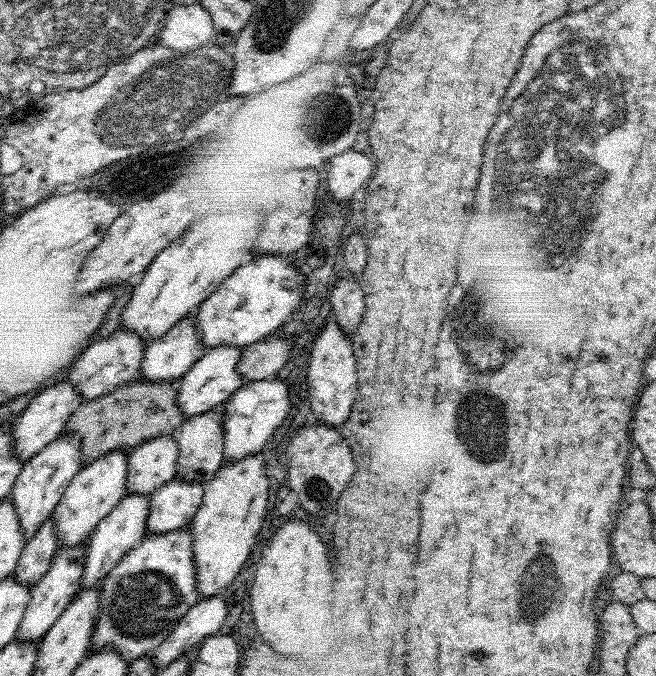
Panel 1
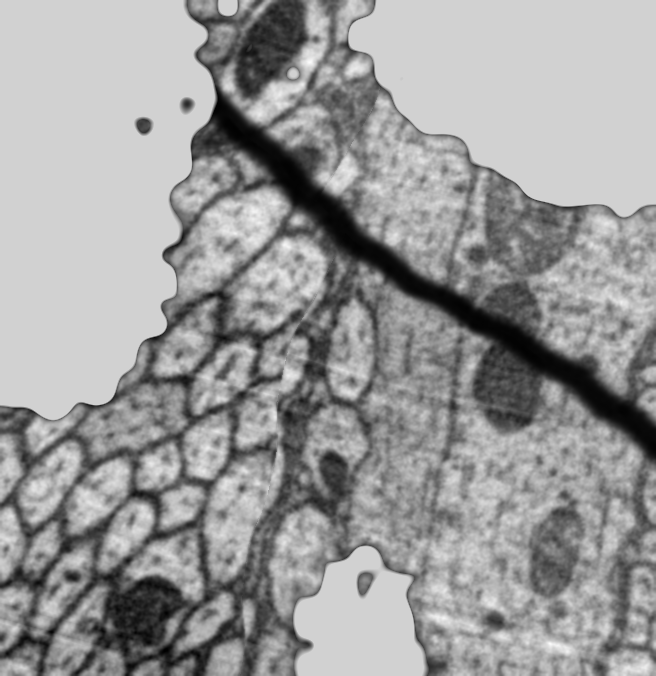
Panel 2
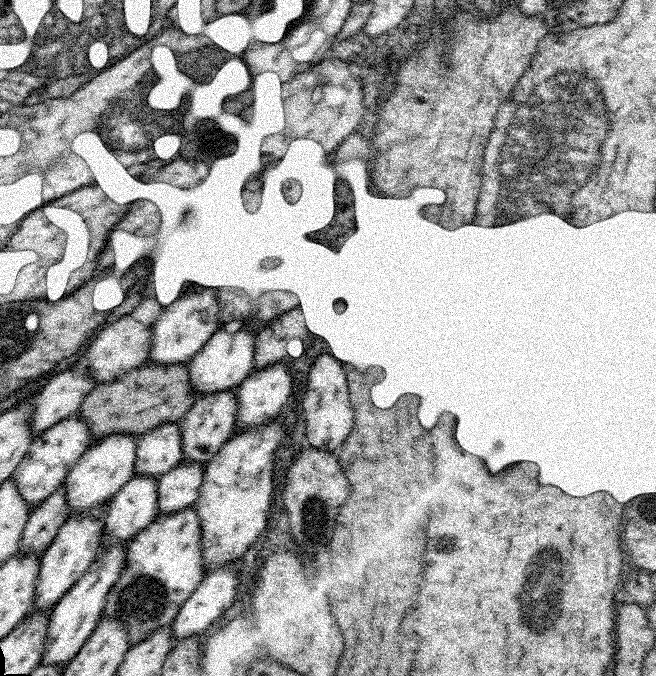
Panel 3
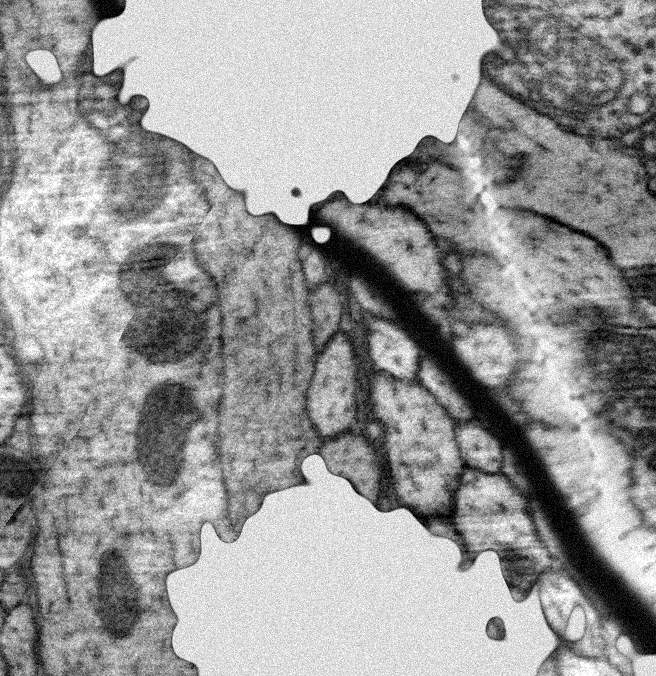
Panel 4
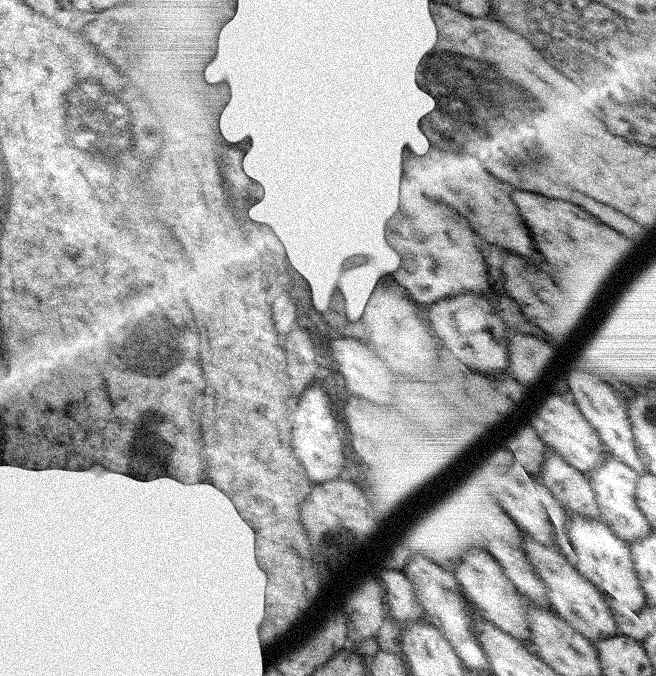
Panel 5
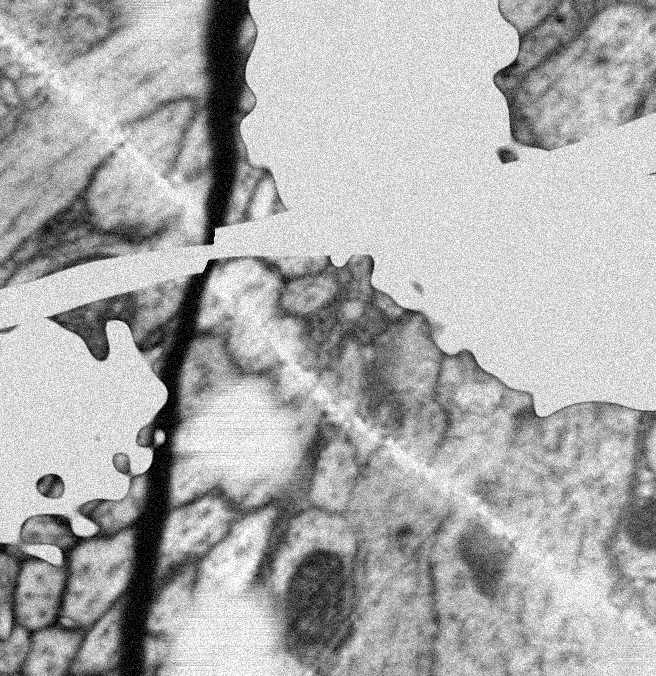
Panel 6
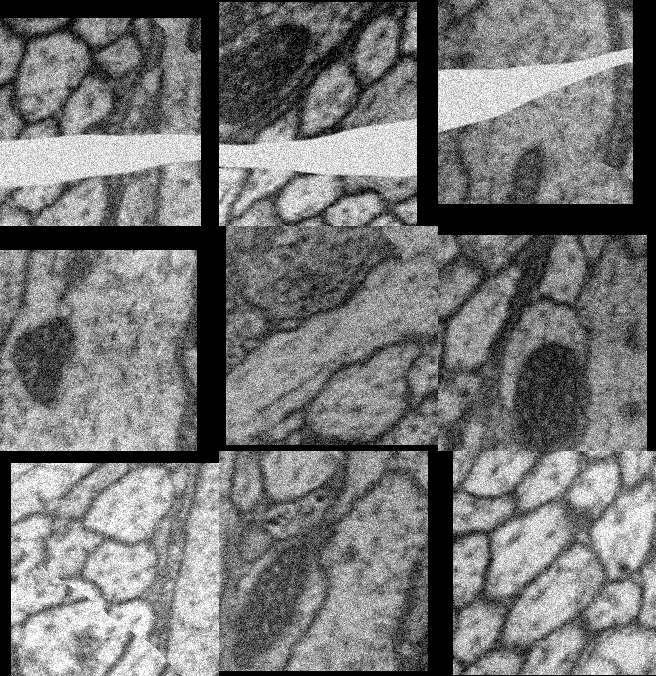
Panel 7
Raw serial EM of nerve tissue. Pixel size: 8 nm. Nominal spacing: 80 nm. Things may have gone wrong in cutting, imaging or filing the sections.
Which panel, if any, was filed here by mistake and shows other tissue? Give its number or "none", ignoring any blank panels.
none

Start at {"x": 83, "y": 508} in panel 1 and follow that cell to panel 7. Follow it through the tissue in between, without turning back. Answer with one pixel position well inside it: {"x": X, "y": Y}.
{"x": 349, "y": 215}

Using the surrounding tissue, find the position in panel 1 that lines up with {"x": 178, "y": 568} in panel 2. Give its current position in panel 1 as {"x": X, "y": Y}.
{"x": 176, "y": 559}

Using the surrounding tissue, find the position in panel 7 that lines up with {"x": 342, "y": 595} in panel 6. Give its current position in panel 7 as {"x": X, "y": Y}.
{"x": 571, "y": 384}

